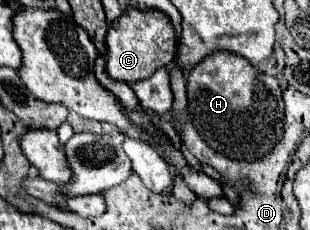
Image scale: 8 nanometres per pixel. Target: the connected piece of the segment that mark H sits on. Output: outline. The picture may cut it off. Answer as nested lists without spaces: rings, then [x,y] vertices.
[[[219,51],[205,57],[191,69],[187,93],[191,123],[211,149],[229,159],[257,160],[269,153],[283,135],[283,95],[279,81],[257,71],[239,55]]]

